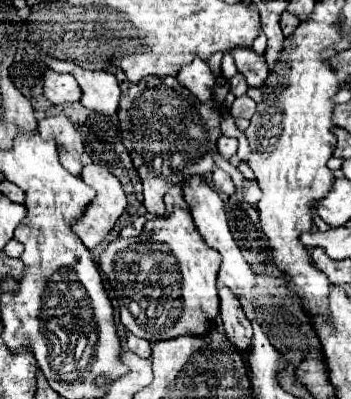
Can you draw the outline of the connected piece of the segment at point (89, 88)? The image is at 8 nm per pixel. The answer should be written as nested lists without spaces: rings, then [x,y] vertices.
[[[45,58],[45,62],[53,70],[69,72],[75,76],[75,80],[79,82],[79,86],[83,90],[81,104],[85,108],[91,108],[105,116],[117,114],[121,90],[119,90],[115,74],[105,72],[105,70],[85,70],[73,62],[61,62],[55,58]]]

